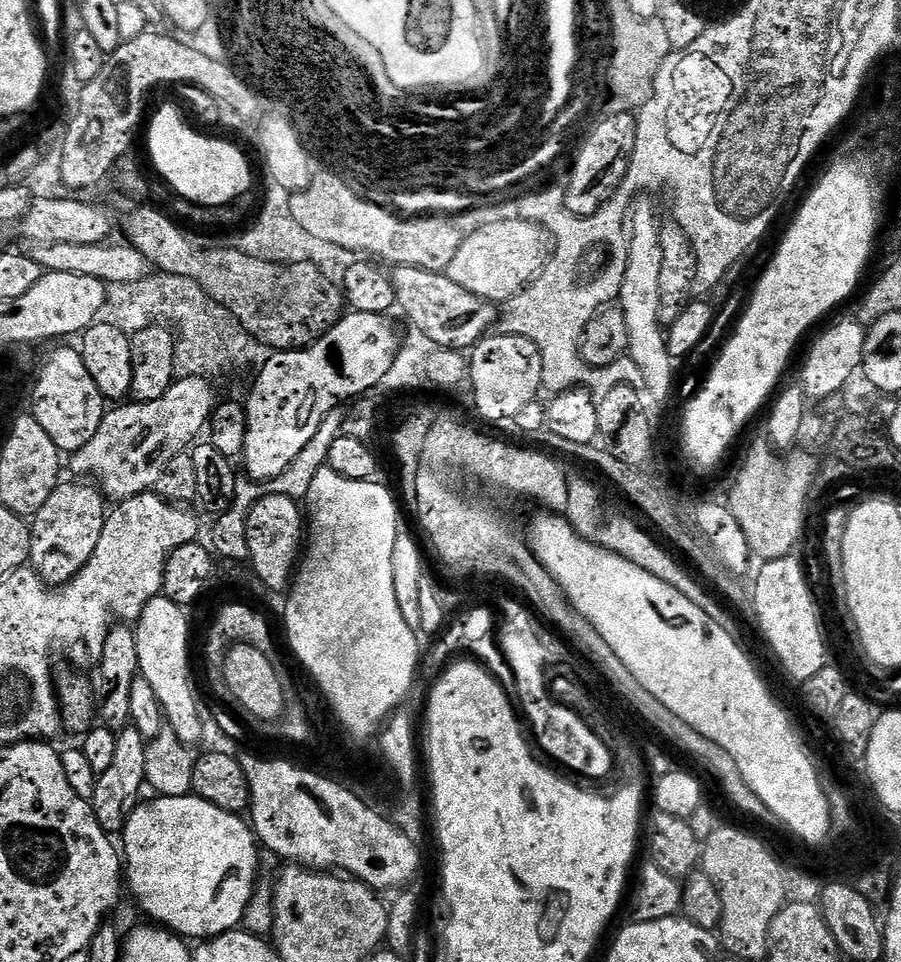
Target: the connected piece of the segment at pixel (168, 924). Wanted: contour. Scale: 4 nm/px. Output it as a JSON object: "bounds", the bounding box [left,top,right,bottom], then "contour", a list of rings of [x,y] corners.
{"bounds":[122,794,261,938],"contour":[[[195,794],[157,795],[152,799],[156,800],[149,804],[137,804],[122,833],[126,884],[127,887],[128,884],[132,887],[141,910],[152,919],[149,921],[167,928],[181,938],[211,938],[239,929],[244,912],[254,899],[252,891],[256,888],[256,867],[260,864],[261,849],[249,821],[243,815],[222,810]]]}

